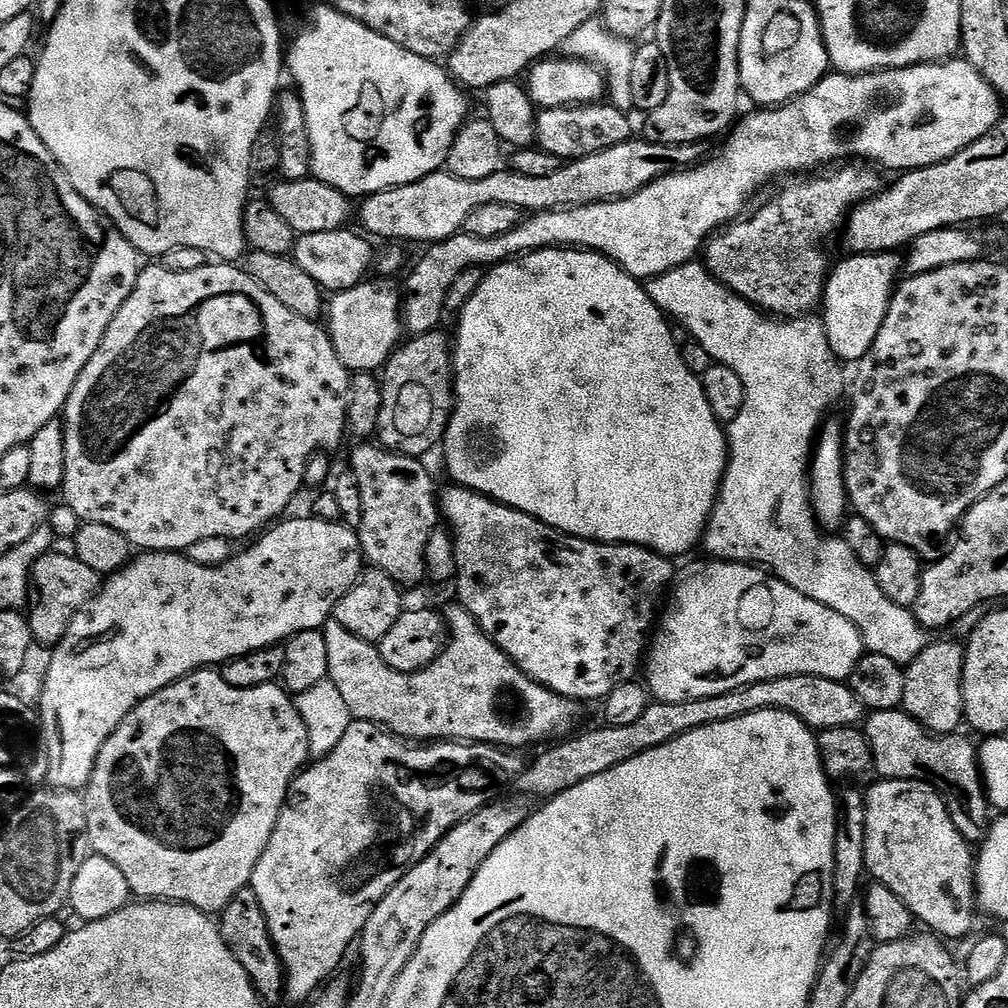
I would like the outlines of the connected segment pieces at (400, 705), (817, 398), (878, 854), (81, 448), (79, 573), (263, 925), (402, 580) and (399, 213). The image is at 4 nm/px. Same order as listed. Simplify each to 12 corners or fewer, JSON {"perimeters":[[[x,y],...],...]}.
{"perimeters":[[[465,608],[417,672],[336,619],[327,679],[405,742],[543,745],[577,701],[531,680]],[[700,262],[647,285],[746,402],[702,548],[854,622],[902,666],[929,629],[821,528],[810,461],[844,372]],[[925,780],[864,796],[866,872],[929,933],[978,917],[974,848]],[[141,267],[64,403],[133,549],[263,533],[352,376],[243,267]],[[53,550],[31,570],[32,639],[51,650],[102,577]],[[251,886],[218,923],[230,954],[268,1002],[286,988],[266,914]],[[372,442],[350,464],[371,567],[426,580],[438,488],[417,457]],[[643,138],[546,178],[441,170],[363,197],[359,227],[431,246],[478,206],[535,214],[624,200],[693,167],[700,144]]]}

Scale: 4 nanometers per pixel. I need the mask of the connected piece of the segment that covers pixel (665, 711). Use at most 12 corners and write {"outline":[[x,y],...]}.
{"outline":[[774,678],[652,702],[631,726],[561,739],[524,773],[551,798],[690,730],[767,708],[820,732],[855,728],[847,683]]}

